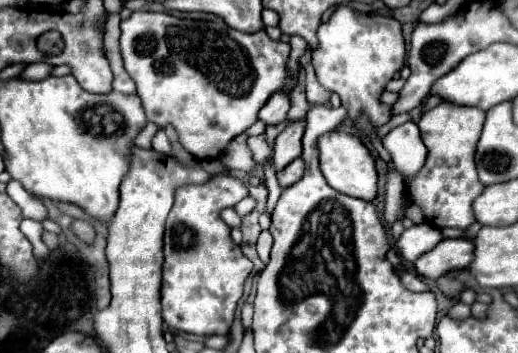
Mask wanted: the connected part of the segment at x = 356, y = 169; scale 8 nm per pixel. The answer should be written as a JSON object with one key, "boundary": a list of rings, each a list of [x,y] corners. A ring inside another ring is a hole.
{"boundary":[[[333,130],[319,136],[317,148],[319,148],[319,168],[331,188],[335,188],[341,194],[355,196],[361,200],[373,200],[377,196],[375,160],[359,136]]]}

